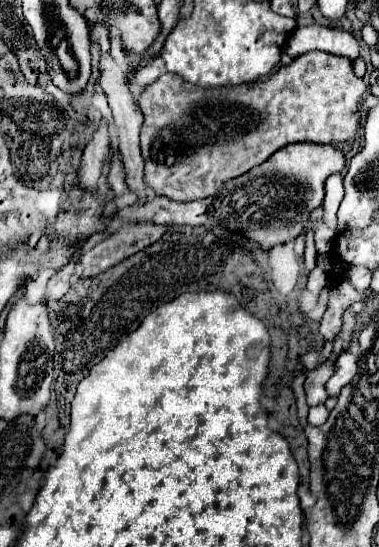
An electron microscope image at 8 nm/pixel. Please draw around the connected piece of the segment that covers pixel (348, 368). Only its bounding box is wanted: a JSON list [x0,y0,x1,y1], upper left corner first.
[326,352,358,396]

